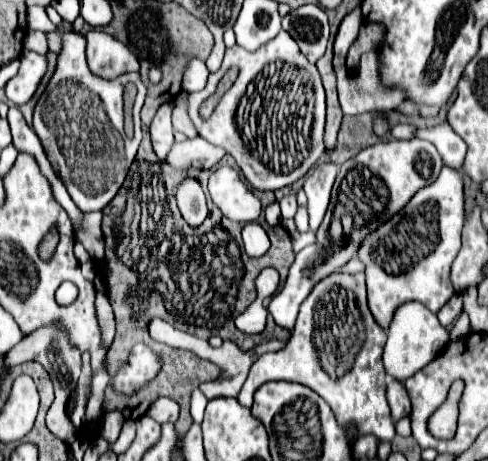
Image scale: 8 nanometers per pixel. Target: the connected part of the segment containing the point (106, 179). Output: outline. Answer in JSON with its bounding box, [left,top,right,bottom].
[33,32,141,212]

